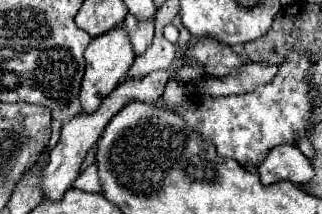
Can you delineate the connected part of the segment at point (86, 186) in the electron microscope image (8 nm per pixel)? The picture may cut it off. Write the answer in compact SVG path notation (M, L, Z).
M91 164L89 168L85 168L81 172L81 176L73 182L75 188L79 190L87 190L87 192L101 192L101 182L99 182L99 176L97 176L97 164Z

